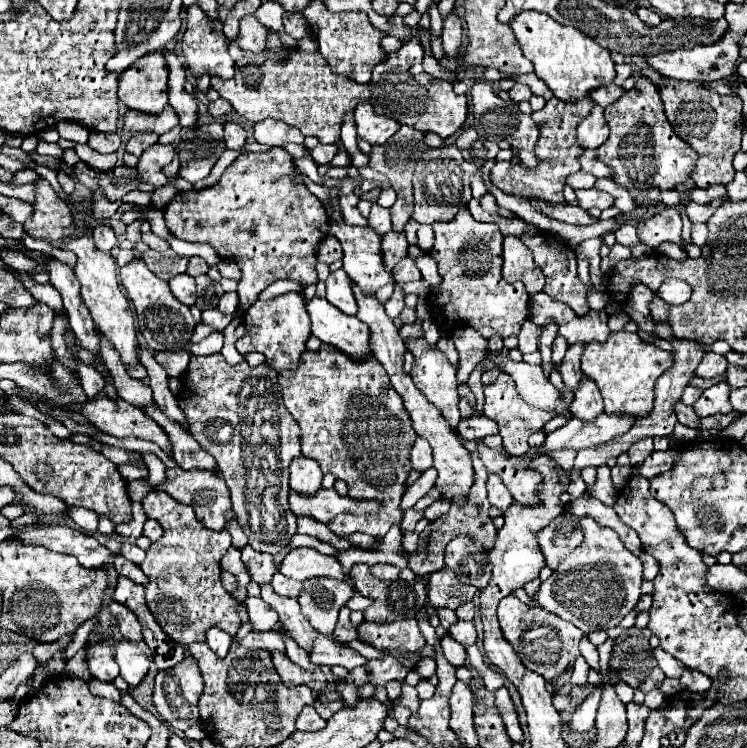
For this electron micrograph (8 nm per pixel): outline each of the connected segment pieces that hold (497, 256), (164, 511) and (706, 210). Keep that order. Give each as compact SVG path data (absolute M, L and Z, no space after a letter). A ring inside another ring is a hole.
M463 207L455 215L455 221L435 223L433 231L435 245L429 255L437 261L443 283L435 297L429 295L431 305L441 305L439 311L445 311L447 305L459 309L459 319L469 321L485 339L491 339L495 333L501 337L517 335L529 317L529 293L521 281L507 283L501 277L503 235L499 227L495 223L475 221L469 209Z
M149 491L149 495L143 499L143 507L145 507L147 517L159 521L159 525L165 531L163 537L147 550L149 559L141 563L143 573L151 579L151 583L145 587L145 599L147 599L147 607L151 609L151 613L155 613L155 621L169 635L169 639L181 643L183 647L189 647L195 641L205 641L205 633L215 625L235 637L235 633L241 627L241 617L237 613L235 599L231 597L231 593L227 593L223 589L221 579L219 579L219 575L221 575L219 559L231 547L231 535L227 531L205 529L197 521L197 517L189 505L183 505L183 503L171 499L171 495L167 495L163 491Z
M725 195L723 199L715 199L715 203L707 203L707 205L699 205L699 203L693 203L693 201L689 201L687 205L685 205L685 209L687 209L687 215L689 215L689 219L695 223L695 221L701 221L701 223L707 223L709 219L711 219L711 215L715 213L715 209L721 205L721 203L725 203L729 197Z

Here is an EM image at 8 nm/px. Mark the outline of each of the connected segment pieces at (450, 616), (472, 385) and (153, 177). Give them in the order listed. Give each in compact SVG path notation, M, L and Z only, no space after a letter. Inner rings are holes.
M435 609L437 611L437 617L439 617L439 621L441 621L441 625L445 627L445 629L449 629L453 623L457 623L457 615L455 615L455 611L451 611L451 609Z
M475 369L475 371L471 373L469 381L467 381L469 389L471 389L473 395L475 395L475 407L477 407L477 409L481 409L481 405L483 405L483 383L481 383L481 371L483 371L483 369Z
M155 143L149 149L143 151L143 155L139 157L137 169L139 169L139 179L141 181L149 181L155 187L163 187L169 183L169 179L163 175L163 167L169 165L173 161L173 145L161 145Z

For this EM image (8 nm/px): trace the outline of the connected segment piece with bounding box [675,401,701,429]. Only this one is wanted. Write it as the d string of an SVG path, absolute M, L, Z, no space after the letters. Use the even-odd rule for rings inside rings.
M681 401L675 405L675 413L677 413L677 419L681 425L687 425L687 427L693 427L693 429L699 429L699 423L701 423L701 417L695 415L693 407L687 407L683 405Z

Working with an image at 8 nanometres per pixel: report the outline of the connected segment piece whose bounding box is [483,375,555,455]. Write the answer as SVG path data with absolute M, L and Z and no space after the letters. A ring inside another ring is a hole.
M499 375L491 385L485 385L485 405L483 405L483 415L497 421L499 425L499 435L503 437L503 447L511 455L525 455L529 451L527 439L535 433L541 431L547 421L555 417L555 411L545 411L545 409L535 409L527 405L519 393L515 391L515 385L509 375Z

